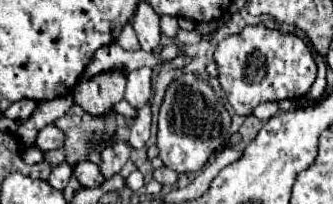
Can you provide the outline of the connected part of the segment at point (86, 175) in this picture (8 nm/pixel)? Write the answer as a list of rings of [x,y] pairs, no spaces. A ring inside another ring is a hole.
[[[89,160],[79,162],[73,172],[75,172],[77,180],[81,182],[81,186],[85,186],[85,188],[97,188],[97,186],[101,186],[105,182],[99,166],[93,164],[93,162],[89,162]]]

